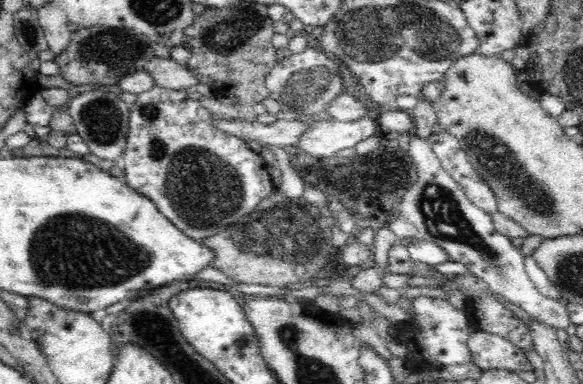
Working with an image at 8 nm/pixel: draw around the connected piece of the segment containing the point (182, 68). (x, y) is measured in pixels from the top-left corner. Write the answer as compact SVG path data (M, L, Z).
M152 58L144 64L144 71L152 76L157 86L169 90L191 90L200 84L198 77L190 72L186 65L179 64L171 58Z

